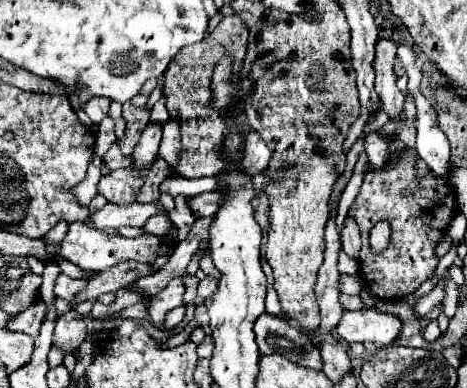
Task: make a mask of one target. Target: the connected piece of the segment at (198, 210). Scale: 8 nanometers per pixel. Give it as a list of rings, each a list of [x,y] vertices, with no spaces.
[[[212,190],[194,196],[192,200],[188,200],[188,206],[194,216],[212,216],[222,206],[222,200],[226,200],[226,192]]]

